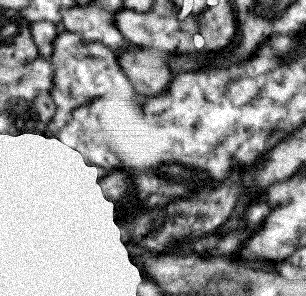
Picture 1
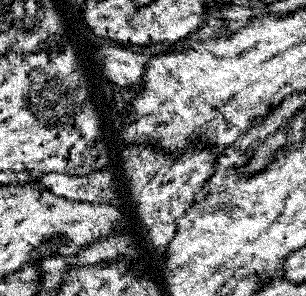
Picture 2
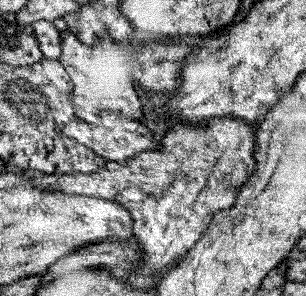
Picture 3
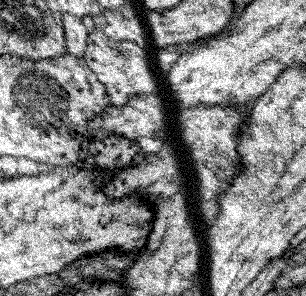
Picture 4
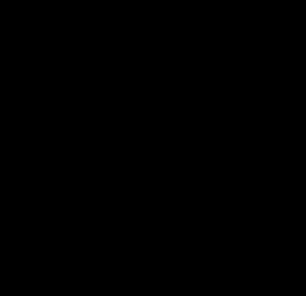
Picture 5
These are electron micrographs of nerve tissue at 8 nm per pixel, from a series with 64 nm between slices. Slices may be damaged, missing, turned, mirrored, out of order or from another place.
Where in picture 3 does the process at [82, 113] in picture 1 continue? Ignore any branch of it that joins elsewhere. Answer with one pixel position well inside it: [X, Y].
[120, 138]

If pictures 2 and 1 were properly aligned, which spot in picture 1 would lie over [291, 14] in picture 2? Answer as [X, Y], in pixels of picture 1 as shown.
[290, 26]

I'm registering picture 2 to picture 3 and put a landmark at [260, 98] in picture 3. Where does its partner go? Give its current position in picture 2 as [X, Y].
[244, 110]

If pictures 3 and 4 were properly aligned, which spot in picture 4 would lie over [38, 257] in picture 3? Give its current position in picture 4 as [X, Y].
[56, 258]

